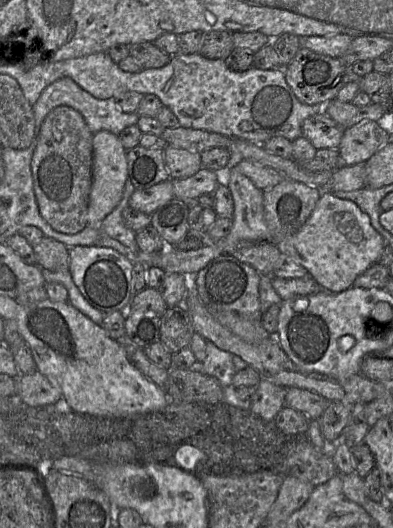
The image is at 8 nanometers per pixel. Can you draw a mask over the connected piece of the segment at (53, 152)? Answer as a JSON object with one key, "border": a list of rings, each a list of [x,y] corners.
{"border":[[[69,106],[55,107],[41,124],[31,161],[33,187],[41,216],[56,231],[76,234],[88,225],[93,136],[83,116]]]}

